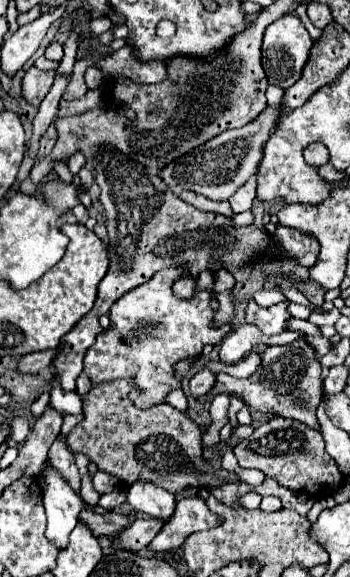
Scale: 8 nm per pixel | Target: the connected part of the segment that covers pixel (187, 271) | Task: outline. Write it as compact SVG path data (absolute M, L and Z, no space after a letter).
M108 149L106 153L98 155L96 161L96 183L102 189L100 201L106 209L106 229L110 237L110 269L102 279L102 285L98 285L98 301L94 303L94 309L82 317L82 321L78 321L78 325L66 337L62 337L60 353L54 359L54 373L60 377L66 391L76 389L76 379L82 373L84 353L90 349L90 345L94 345L96 335L102 331L98 317L106 315L118 297L150 281L154 273L166 267L182 267L182 277L174 281L172 291L180 299L190 299L194 297L194 279L200 271L210 269L214 263L226 271L232 271L246 267L256 259L286 257L310 267L318 257L318 241L314 241L314 237L306 237L306 233L294 233L294 229L286 229L282 225L278 225L276 233L270 235L254 225L238 227L230 217L198 211L176 197L164 185L164 181L158 179L158 175L136 167L128 157L122 157L122 153Z

